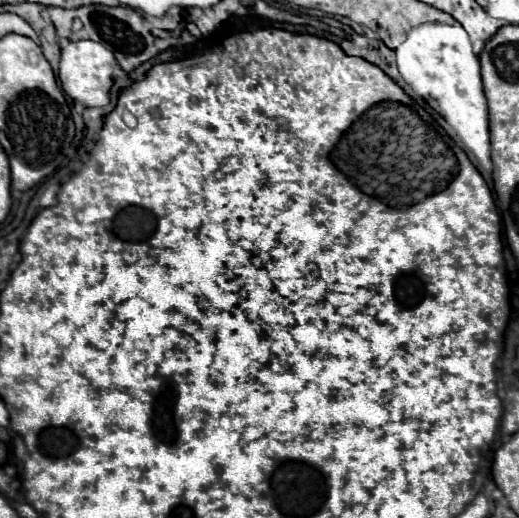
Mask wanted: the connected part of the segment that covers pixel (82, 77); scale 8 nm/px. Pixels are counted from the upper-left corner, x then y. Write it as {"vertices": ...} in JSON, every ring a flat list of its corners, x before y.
{"vertices":[[78,40,78,42,66,42,62,48,62,60,60,60,60,72,58,78,62,82,64,92,80,102,86,108,92,106,106,106,110,102,110,88,112,88,112,72,116,68,114,54,104,48,98,42,92,40]]}

